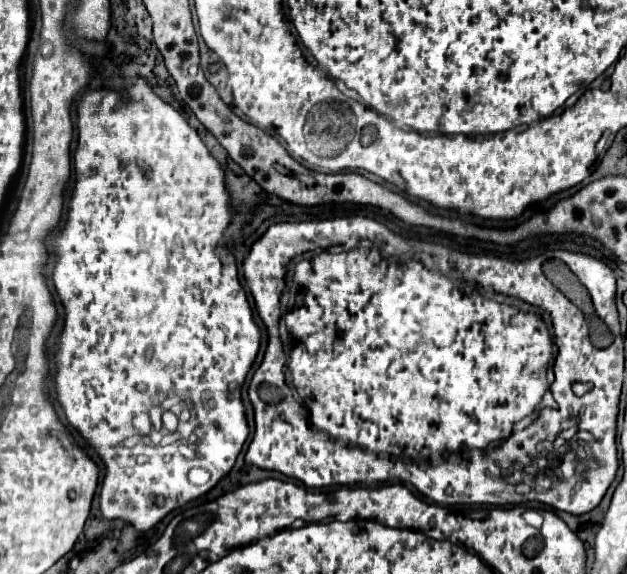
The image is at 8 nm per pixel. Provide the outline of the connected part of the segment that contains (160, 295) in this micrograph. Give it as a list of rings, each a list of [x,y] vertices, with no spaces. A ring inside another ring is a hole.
[[[138,78],[138,82],[128,90],[126,96],[120,96],[110,90],[98,90],[98,92],[88,92],[80,104],[78,104],[78,146],[74,152],[74,190],[72,190],[72,200],[70,200],[70,210],[68,210],[68,220],[66,228],[62,234],[56,238],[56,254],[58,254],[58,264],[54,266],[52,280],[58,290],[58,296],[62,298],[62,304],[66,308],[66,320],[64,320],[64,334],[60,342],[60,350],[56,356],[58,362],[58,372],[56,372],[56,396],[58,402],[64,406],[68,422],[80,430],[80,434],[96,448],[100,458],[106,462],[106,476],[104,484],[100,488],[100,510],[102,516],[108,520],[114,518],[124,518],[130,522],[138,532],[150,530],[156,522],[160,522],[168,512],[174,508],[180,508],[182,504],[202,496],[208,492],[222,476],[230,472],[230,468],[236,462],[236,456],[242,450],[242,444],[248,438],[248,424],[246,424],[245,409],[240,400],[240,386],[258,354],[260,346],[260,330],[252,320],[252,310],[246,300],[246,292],[238,280],[238,270],[234,255],[225,245],[224,231],[232,210],[230,210],[230,200],[228,192],[224,188],[224,172],[218,166],[218,162],[210,156],[206,150],[204,142],[200,140],[198,132],[188,126],[188,122],[182,118],[180,112],[176,112],[170,104],[162,102],[152,88]],[[170,396],[178,398],[190,398],[184,403],[191,408],[192,416],[188,420],[194,428],[190,428],[198,440],[194,444],[186,442],[186,438],[174,442],[174,444],[134,444],[126,446],[124,440],[130,436],[136,436],[138,430],[132,426],[132,418],[140,412],[150,412],[152,406],[156,406],[156,400],[164,400]],[[188,448],[192,454],[182,454],[182,450]],[[190,468],[204,468],[208,470],[210,482],[204,486],[194,486],[186,480],[186,474]]]

